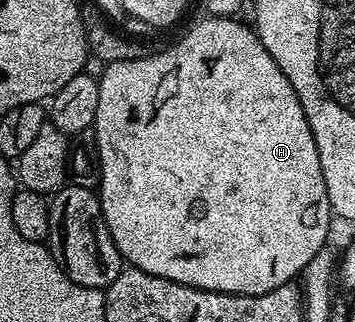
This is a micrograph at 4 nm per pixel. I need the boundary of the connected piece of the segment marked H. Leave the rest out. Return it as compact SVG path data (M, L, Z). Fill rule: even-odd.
M203 16L176 46L160 54L158 51L137 60L108 62L105 76L98 79L100 96L93 125L99 149L97 193L109 236L113 236L120 259L128 267L198 290L257 296L273 292L273 288L281 288L300 277L309 260L328 245L333 215L325 192L325 176L321 176L321 156L317 156L313 132L301 108L301 100L297 100L297 92L293 92L293 84L285 80L285 72L277 68L254 29L235 21L239 20L231 16Z

